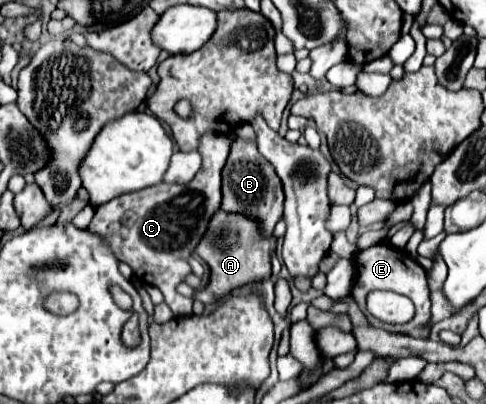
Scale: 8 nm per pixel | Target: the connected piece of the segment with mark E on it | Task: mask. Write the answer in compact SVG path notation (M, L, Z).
M376 244L372 248L356 252L354 266L356 266L356 280L354 280L354 286L352 286L352 298L356 300L356 304L360 306L360 310L364 314L366 314L366 294L370 290L392 290L396 294L404 294L412 300L412 304L416 308L414 318L406 324L386 324L386 322L380 322L378 318L366 314L366 320L374 328L382 328L382 330L388 330L388 332L406 332L408 336L414 336L414 338L430 334L430 330L424 328L424 324L430 318L430 290L428 290L428 284L426 284L426 272L416 260L410 258L410 254L406 250L398 250L390 244Z

